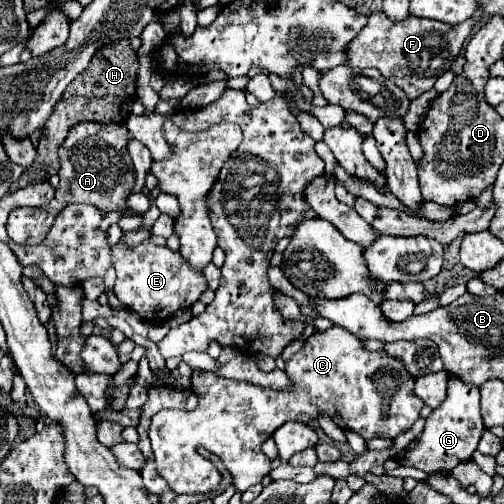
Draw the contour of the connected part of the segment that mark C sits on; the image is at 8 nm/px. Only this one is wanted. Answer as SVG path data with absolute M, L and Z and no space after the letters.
M341 326L311 334L305 346L287 362L285 372L293 380L293 388L287 392L221 378L215 372L193 372L191 390L197 392L197 407L193 411L163 409L153 416L149 428L157 472L174 492L207 494L219 486L221 474L213 462L194 456L199 446L221 456L237 490L245 492L271 472L271 460L263 454L261 444L289 420L309 424L317 418L317 410L321 410L329 416L339 416L341 428L353 430L365 440L395 438L413 426L423 408L423 402L413 392L415 380L403 362L387 356L383 350L365 350L361 340Z

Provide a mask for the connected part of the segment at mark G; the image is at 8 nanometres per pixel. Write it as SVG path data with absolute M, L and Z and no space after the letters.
M449 374L445 402L439 408L435 408L425 420L425 428L417 436L417 444L403 454L401 462L403 466L413 466L427 474L451 472L459 462L471 460L483 432L485 424L479 414L479 388L475 384L465 384L457 380L457 376Z

